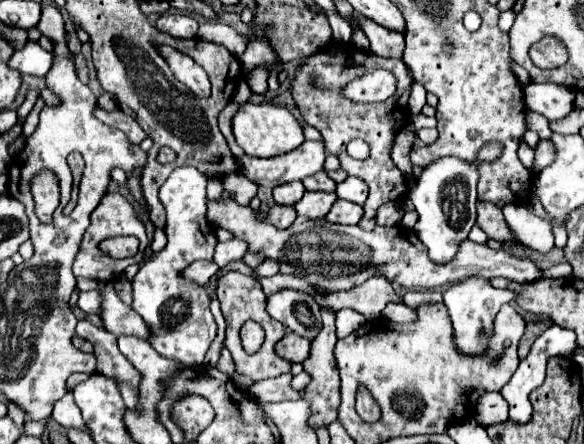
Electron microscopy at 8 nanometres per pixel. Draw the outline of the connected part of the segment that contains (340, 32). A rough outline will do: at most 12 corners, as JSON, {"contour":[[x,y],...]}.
{"contour":[[331,16],[333,40],[349,42],[353,30],[339,16]]}

